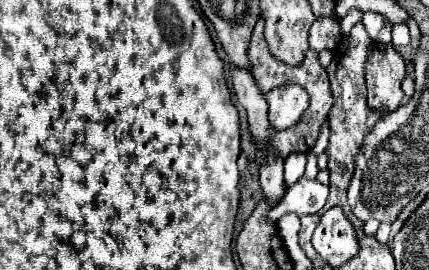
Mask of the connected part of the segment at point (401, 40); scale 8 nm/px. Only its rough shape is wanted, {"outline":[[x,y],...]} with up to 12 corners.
{"outline":[[393,26],[393,46],[409,44],[409,26]]}

